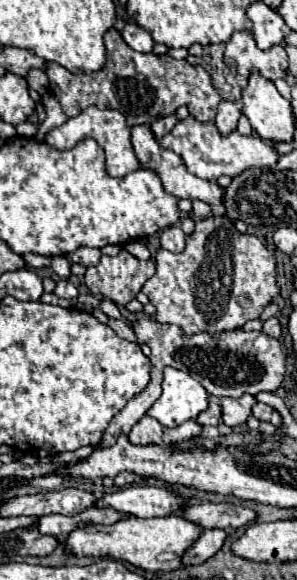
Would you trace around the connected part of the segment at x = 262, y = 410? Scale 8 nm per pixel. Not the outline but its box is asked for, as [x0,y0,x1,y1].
[251,402,281,428]

